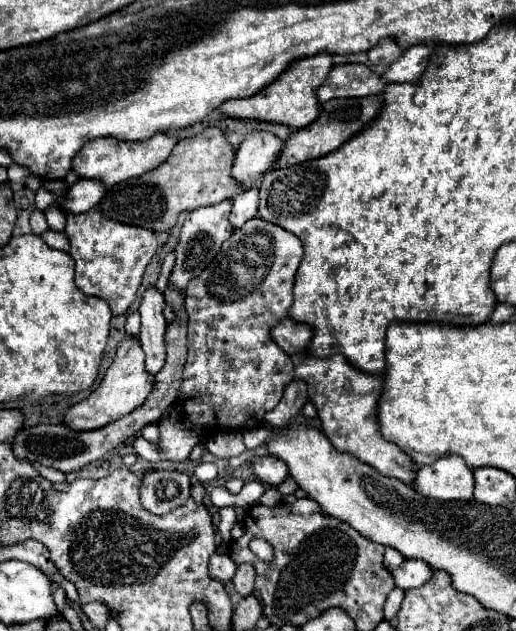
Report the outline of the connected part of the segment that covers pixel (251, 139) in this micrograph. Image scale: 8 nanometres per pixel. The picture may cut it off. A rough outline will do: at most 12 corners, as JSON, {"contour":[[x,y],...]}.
{"contour":[[250,131],[236,153],[232,177],[244,189],[272,169],[284,141]]}

